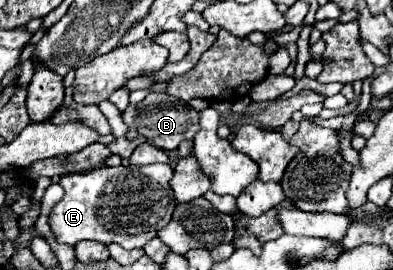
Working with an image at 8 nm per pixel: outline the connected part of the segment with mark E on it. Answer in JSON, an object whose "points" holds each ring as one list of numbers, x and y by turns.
{"points":[[169,164,151,166,101,166,89,172,61,176,65,196,53,206,49,224,55,238,67,246,75,246,79,240,97,240,103,244,117,242,123,248,143,248,157,232,169,224,175,200,169,180,173,170]]}

